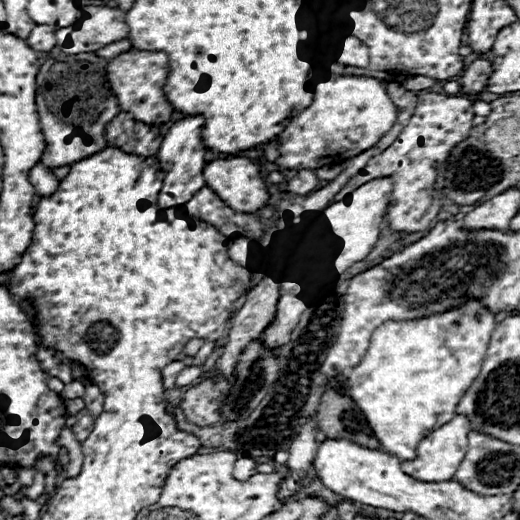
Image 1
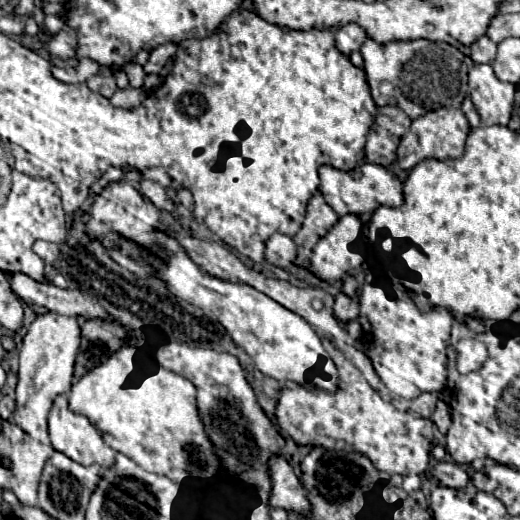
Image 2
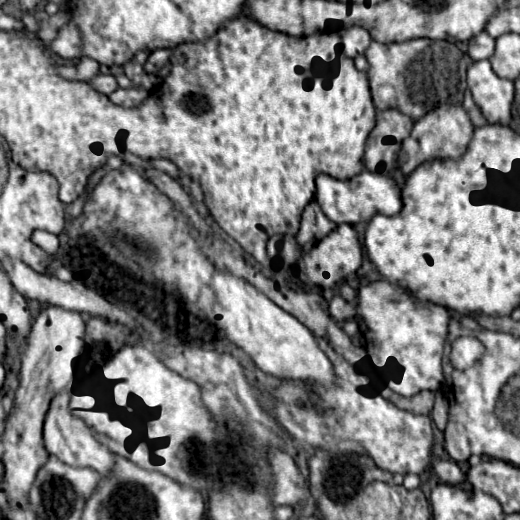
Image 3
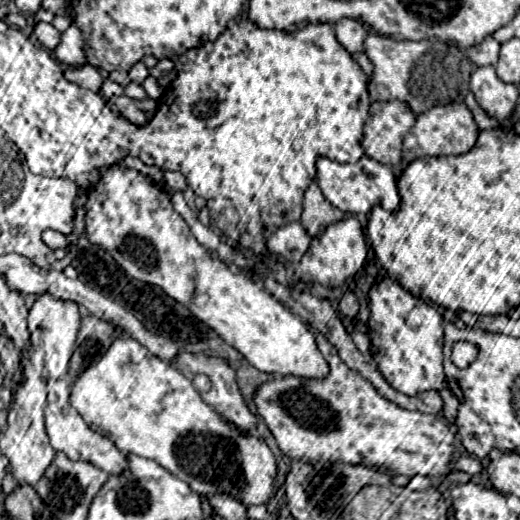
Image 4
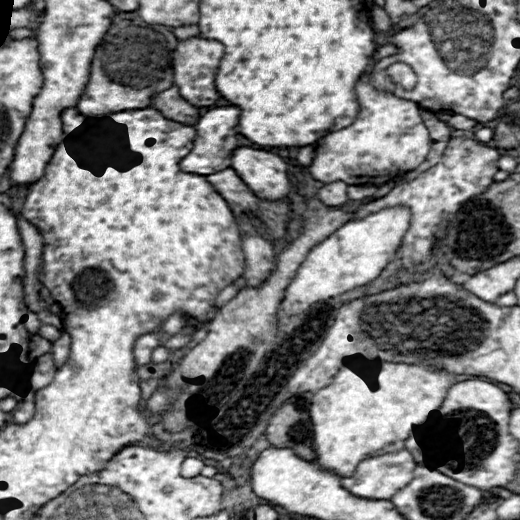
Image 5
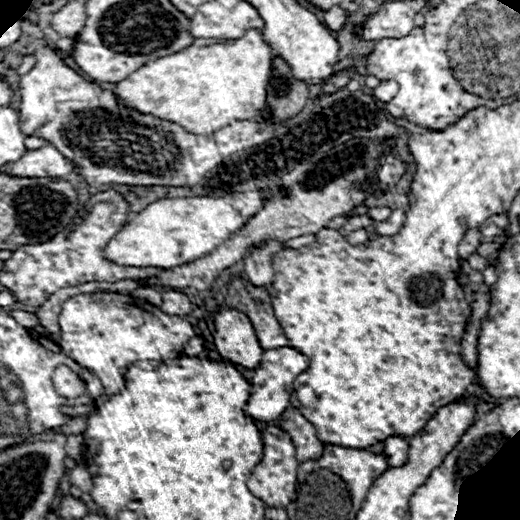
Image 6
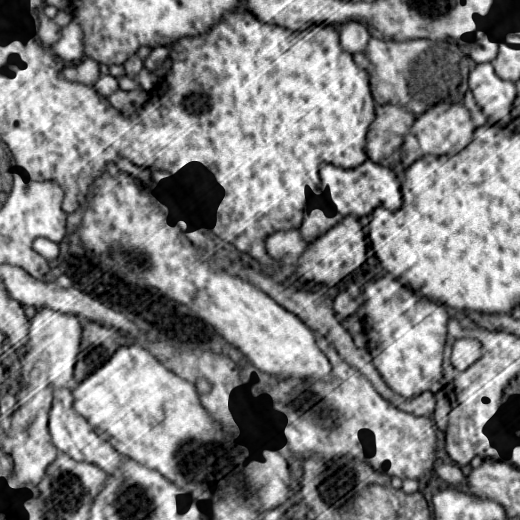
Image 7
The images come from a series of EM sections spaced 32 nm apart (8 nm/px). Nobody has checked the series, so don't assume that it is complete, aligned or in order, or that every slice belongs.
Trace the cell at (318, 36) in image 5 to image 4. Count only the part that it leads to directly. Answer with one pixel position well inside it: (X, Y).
(488, 232)

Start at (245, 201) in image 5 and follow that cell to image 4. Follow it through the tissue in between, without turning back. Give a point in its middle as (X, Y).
(317, 213)

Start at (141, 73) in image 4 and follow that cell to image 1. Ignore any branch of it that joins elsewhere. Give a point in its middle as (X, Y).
(77, 388)

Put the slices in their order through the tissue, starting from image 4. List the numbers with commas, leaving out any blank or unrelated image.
4, 7, 3, 2, 1, 6, 5

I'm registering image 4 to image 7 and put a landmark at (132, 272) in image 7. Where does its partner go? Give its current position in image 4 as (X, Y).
(136, 267)

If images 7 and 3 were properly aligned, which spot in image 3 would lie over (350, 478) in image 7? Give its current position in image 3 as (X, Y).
(355, 476)

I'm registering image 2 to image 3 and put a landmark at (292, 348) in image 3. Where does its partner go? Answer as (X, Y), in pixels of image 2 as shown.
(293, 348)

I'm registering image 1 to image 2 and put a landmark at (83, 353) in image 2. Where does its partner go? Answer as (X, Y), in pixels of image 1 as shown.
(357, 437)

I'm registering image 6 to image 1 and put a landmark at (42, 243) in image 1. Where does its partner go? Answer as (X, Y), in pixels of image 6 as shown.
(428, 400)

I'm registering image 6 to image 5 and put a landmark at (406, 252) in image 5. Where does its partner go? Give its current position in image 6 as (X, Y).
(116, 217)

